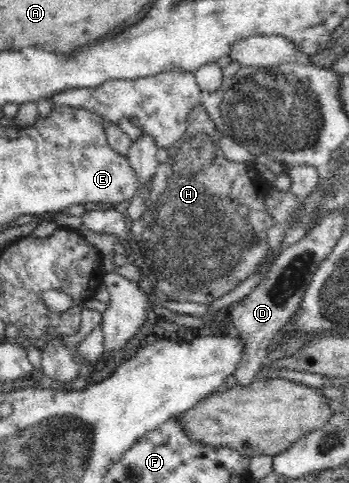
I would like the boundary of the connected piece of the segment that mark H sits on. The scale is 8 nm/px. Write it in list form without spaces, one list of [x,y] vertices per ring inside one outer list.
[[[202,104],[190,112],[187,122],[184,135],[167,150],[166,161],[159,163],[150,181],[146,212],[131,222],[127,260],[148,278],[154,292],[146,293],[147,299],[154,295],[159,302],[166,299],[209,305],[257,271],[269,248],[266,232],[274,220],[265,201],[269,185],[260,181],[252,164],[232,162],[225,157],[218,145],[221,133]]]

